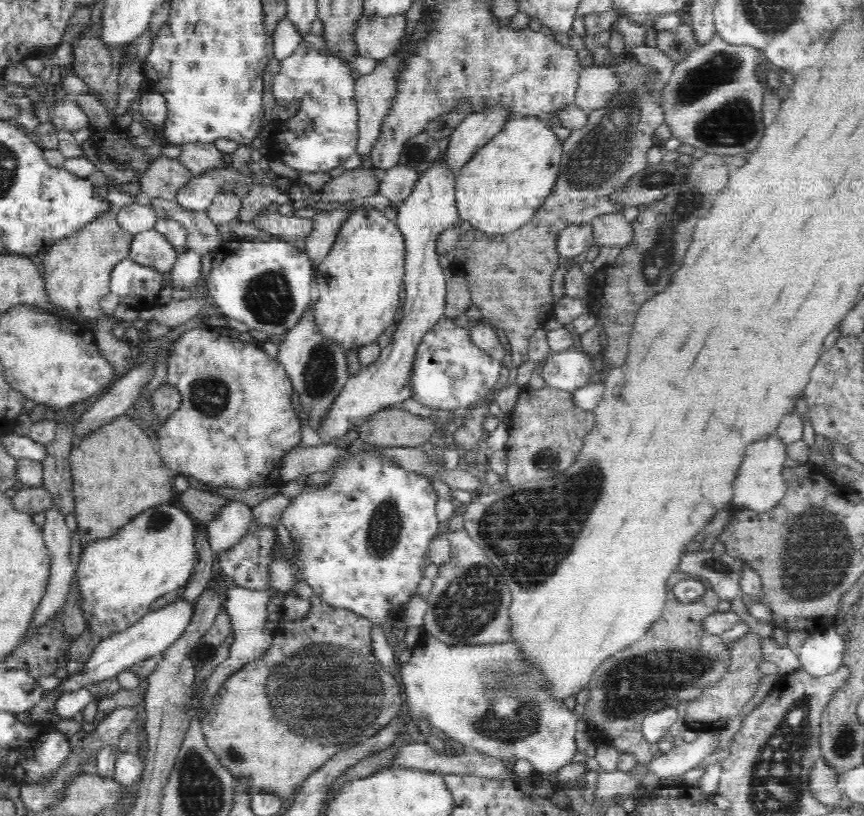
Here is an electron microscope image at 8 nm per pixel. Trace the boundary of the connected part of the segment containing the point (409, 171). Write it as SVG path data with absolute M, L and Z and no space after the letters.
M398 164L381 172L378 191L388 197L391 204L398 208L410 196L418 178L420 178L420 172L412 167Z

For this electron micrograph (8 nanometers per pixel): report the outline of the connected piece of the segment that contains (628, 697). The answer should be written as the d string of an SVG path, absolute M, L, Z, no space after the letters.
M678 570L668 577L668 600L662 618L656 620L650 632L636 644L618 652L612 660L604 660L588 682L590 698L579 720L581 727L593 729L595 745L609 743L619 753L632 753L637 763L650 763L655 758L641 731L644 717L664 707L676 707L682 700L693 701L707 686L726 674L731 664L727 643L707 632L702 625L708 616L718 612L721 601L710 584L704 580L704 596L690 604L678 602L673 594L674 585L689 577Z

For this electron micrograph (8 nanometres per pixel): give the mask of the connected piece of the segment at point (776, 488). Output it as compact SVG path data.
M776 433L768 435L766 439L756 440L756 444L748 446L748 452L742 460L738 476L734 480L735 509L745 507L754 512L768 512L775 508L784 498L788 488L782 477L782 469L786 462L785 445Z

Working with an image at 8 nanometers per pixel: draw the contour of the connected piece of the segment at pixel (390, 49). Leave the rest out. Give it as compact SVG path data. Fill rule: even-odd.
M405 15L388 17L363 16L356 28L356 47L360 56L376 62L394 55L406 34Z

